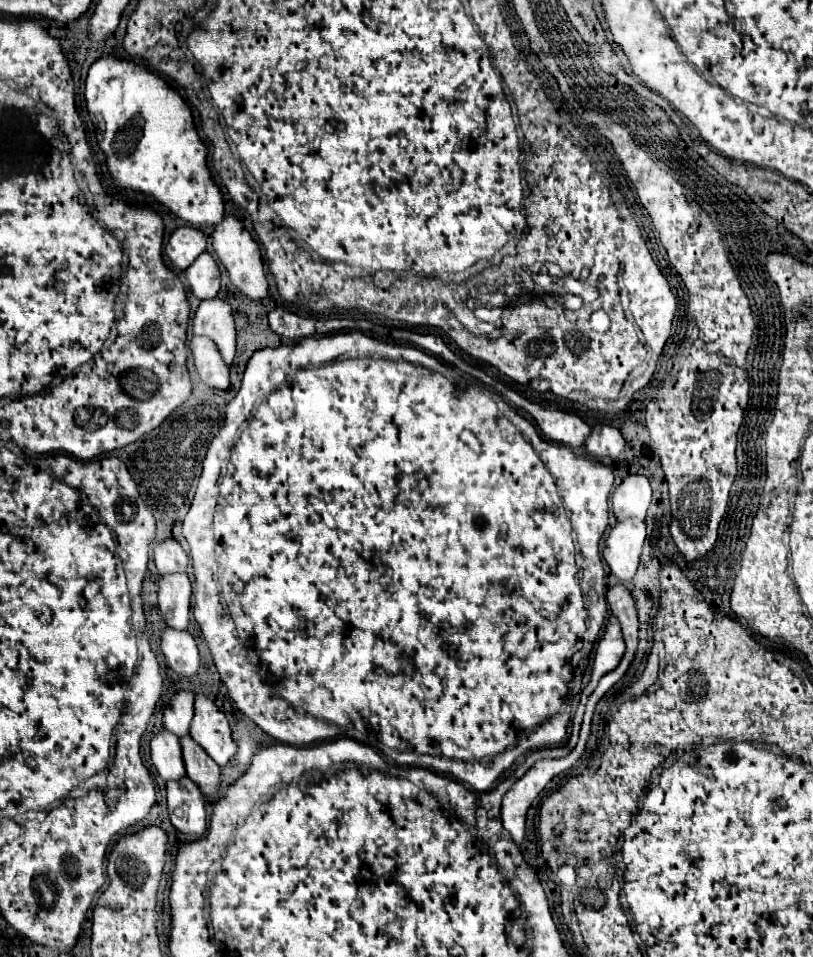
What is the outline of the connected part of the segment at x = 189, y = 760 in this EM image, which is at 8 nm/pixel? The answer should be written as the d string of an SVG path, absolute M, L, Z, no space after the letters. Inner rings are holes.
M184 736L180 744L182 744L188 778L196 782L196 786L206 798L210 798L212 794L218 794L222 790L220 788L220 772L222 772L220 766L190 736Z

